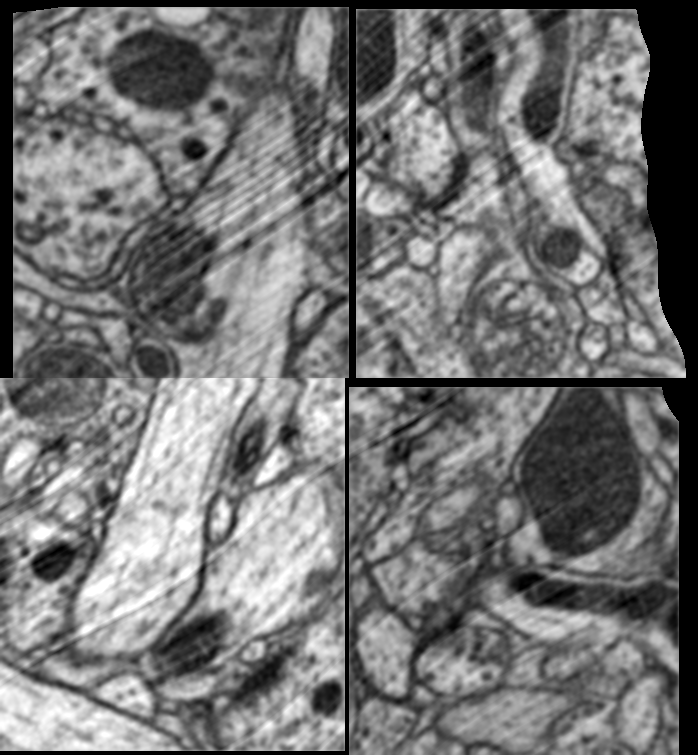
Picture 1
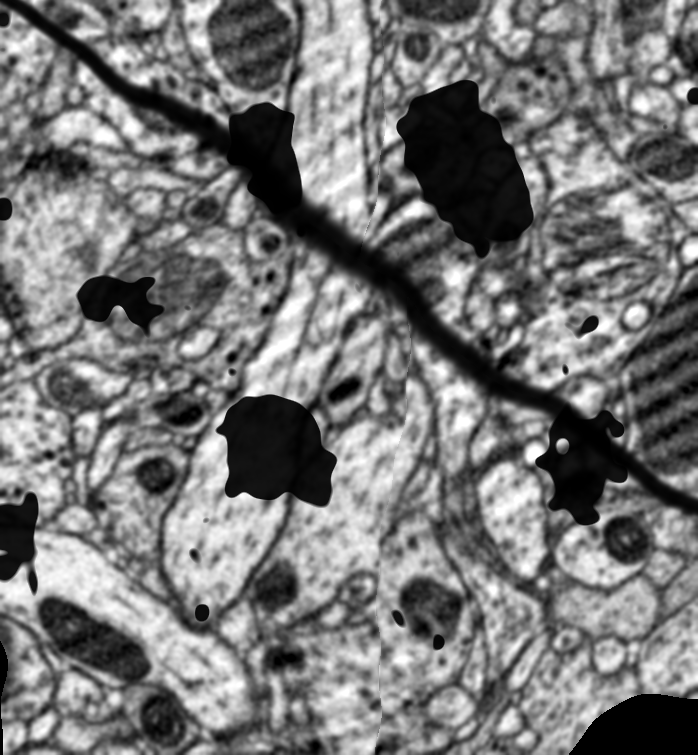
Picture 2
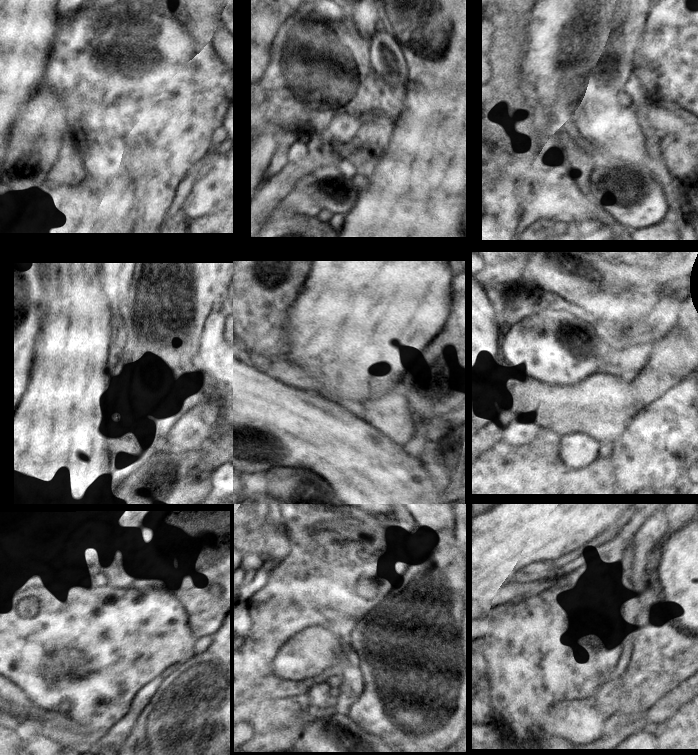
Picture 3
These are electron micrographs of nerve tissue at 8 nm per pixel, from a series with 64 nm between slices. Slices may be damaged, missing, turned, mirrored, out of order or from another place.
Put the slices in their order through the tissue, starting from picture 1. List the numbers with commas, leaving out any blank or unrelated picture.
1, 3, 2

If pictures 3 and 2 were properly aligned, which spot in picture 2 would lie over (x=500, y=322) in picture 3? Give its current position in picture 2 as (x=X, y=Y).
(x=552, y=524)

